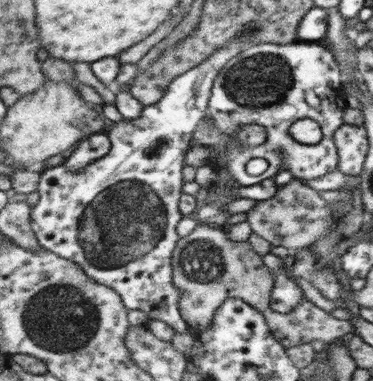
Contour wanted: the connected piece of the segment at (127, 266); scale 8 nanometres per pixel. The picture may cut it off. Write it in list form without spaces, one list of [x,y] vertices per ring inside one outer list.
[[[237,35],[237,37],[233,36],[233,39],[229,39],[229,43],[227,43],[225,47],[219,49],[219,51],[213,52],[213,55],[209,55],[209,59],[205,60],[205,62],[199,63],[196,67],[191,68],[191,70],[173,79],[173,82],[169,83],[167,94],[165,94],[164,98],[161,98],[159,103],[143,107],[141,116],[136,120],[125,116],[123,120],[115,124],[114,128],[109,130],[108,137],[112,144],[112,151],[103,159],[96,160],[96,162],[91,164],[87,169],[79,173],[71,173],[61,165],[43,171],[38,185],[38,192],[41,199],[37,202],[35,208],[30,211],[31,228],[37,241],[39,241],[39,244],[41,244],[44,249],[57,253],[60,257],[65,257],[66,260],[75,262],[89,277],[92,277],[93,280],[108,285],[109,288],[120,293],[120,296],[124,298],[124,304],[129,307],[129,310],[143,310],[151,320],[155,319],[171,325],[171,329],[173,329],[174,333],[179,332],[186,334],[190,332],[193,333],[195,337],[198,333],[193,331],[193,329],[189,327],[189,324],[183,320],[178,307],[181,292],[175,288],[175,284],[172,282],[172,256],[173,250],[175,250],[175,242],[179,240],[175,228],[177,228],[177,222],[181,220],[179,196],[181,196],[181,184],[183,184],[184,180],[183,166],[185,166],[185,164],[183,164],[183,158],[185,158],[187,150],[190,150],[191,146],[193,146],[192,136],[195,132],[195,126],[200,124],[199,120],[205,116],[207,102],[211,102],[212,87],[215,83],[216,76],[223,70],[226,62],[229,62],[231,58],[237,58],[239,52],[243,49],[247,49],[250,45],[252,45],[252,42],[247,35],[243,35],[243,37],[239,37],[239,35]]]

